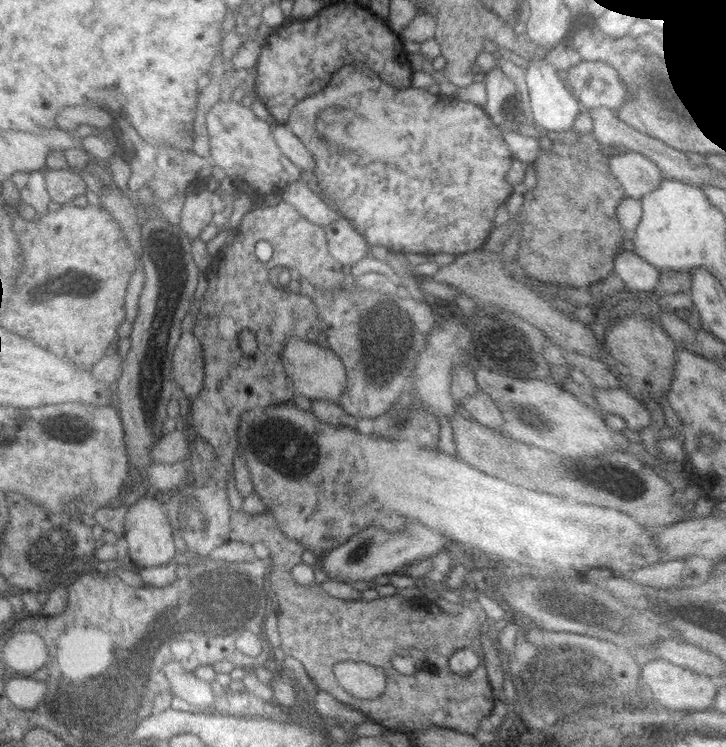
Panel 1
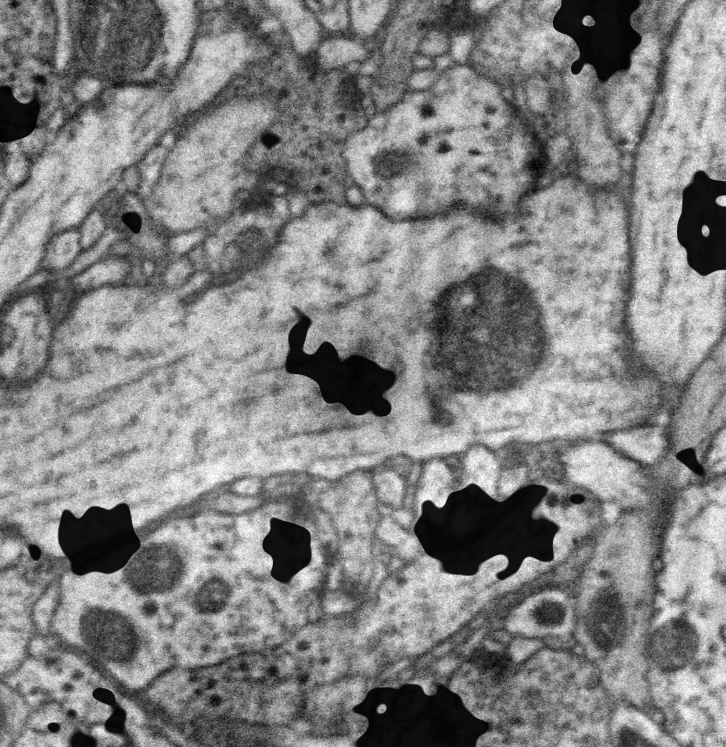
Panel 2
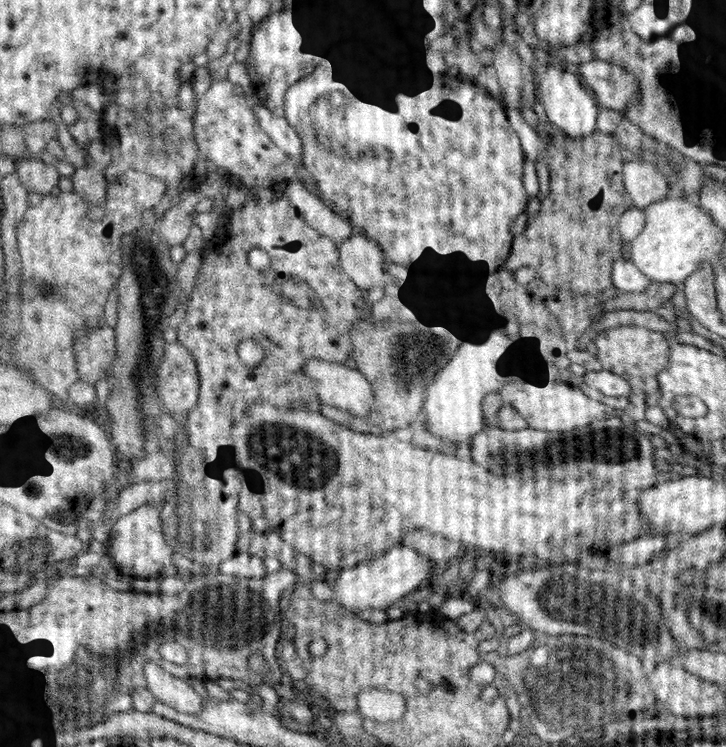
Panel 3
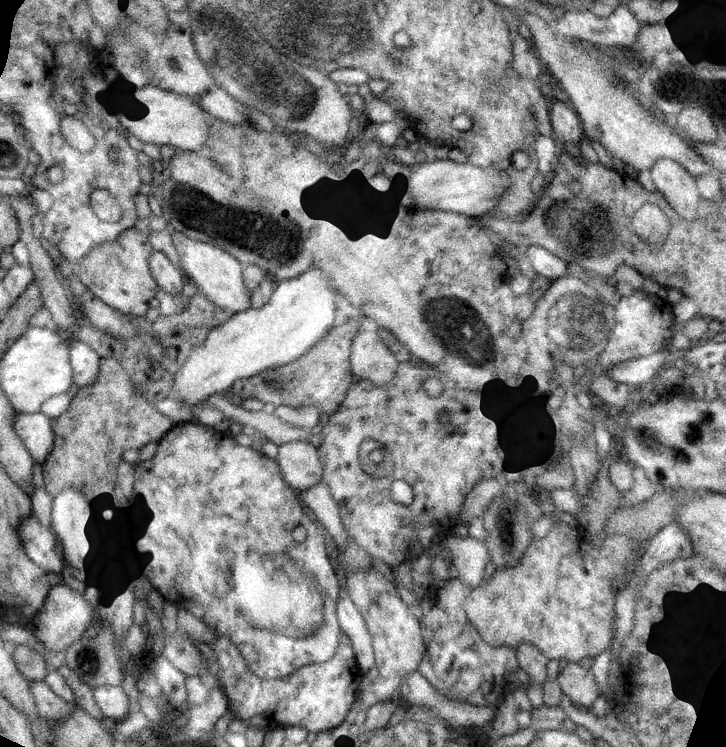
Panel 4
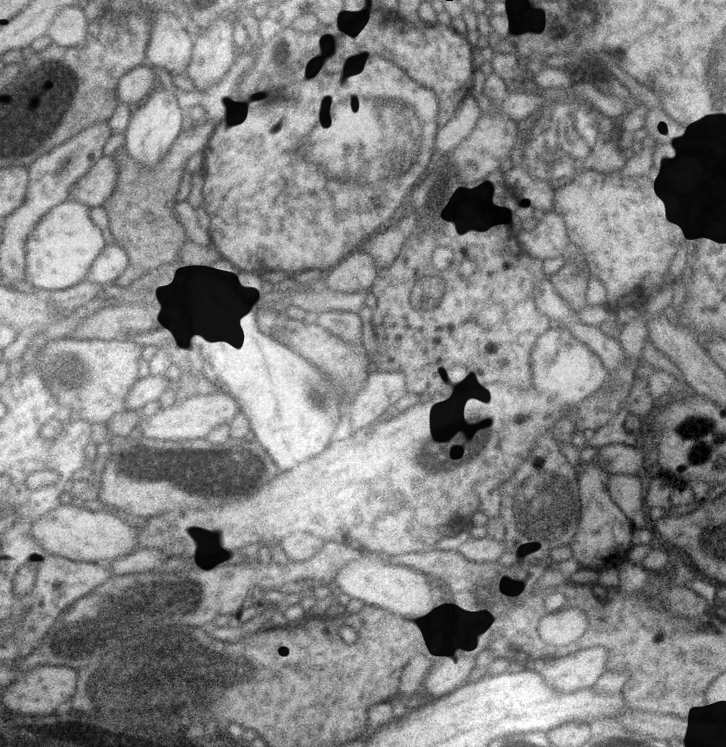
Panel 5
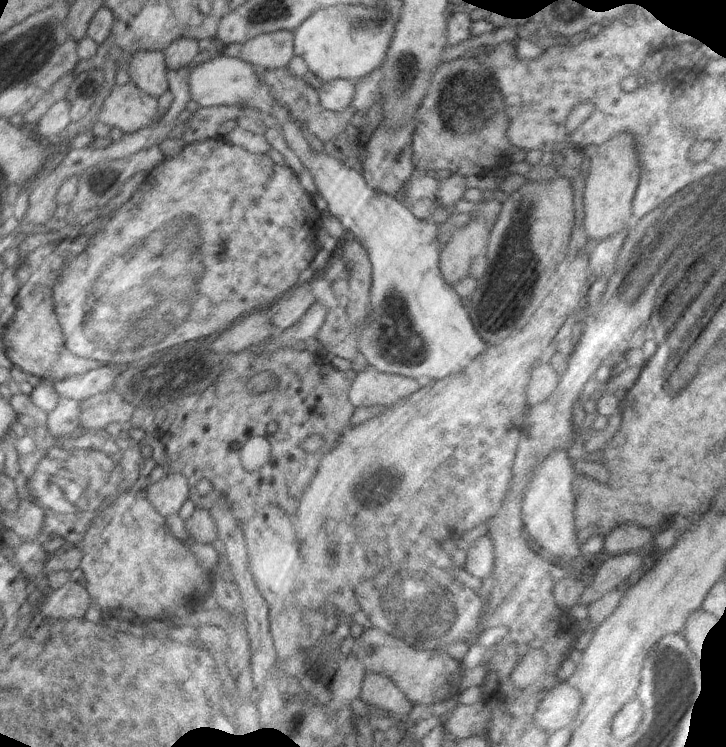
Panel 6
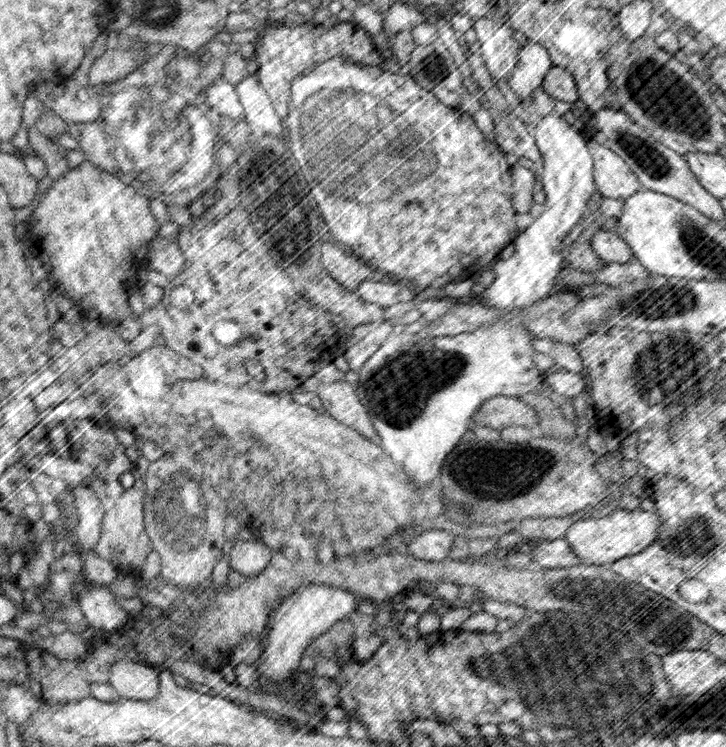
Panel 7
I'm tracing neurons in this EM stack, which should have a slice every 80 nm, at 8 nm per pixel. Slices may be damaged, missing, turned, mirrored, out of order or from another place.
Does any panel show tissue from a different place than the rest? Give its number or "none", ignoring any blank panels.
2

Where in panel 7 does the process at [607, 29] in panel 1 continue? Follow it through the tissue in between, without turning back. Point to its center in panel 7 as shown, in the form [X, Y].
[633, 20]

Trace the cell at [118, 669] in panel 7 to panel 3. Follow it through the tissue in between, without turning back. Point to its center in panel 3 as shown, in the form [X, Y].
[168, 689]

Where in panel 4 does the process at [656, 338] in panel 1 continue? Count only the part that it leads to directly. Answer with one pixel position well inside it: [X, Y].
[118, 273]

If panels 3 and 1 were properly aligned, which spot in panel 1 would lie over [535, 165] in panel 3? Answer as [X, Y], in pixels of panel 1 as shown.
[518, 162]

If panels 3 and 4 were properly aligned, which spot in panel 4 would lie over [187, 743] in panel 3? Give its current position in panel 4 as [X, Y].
[678, 124]

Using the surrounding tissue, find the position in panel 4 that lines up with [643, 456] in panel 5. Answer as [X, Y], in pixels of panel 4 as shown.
[644, 409]

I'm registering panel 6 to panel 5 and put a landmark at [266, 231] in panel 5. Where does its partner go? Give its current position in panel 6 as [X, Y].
[274, 219]

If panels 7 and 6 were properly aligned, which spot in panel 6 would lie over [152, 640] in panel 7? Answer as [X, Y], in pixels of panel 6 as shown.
[520, 682]

